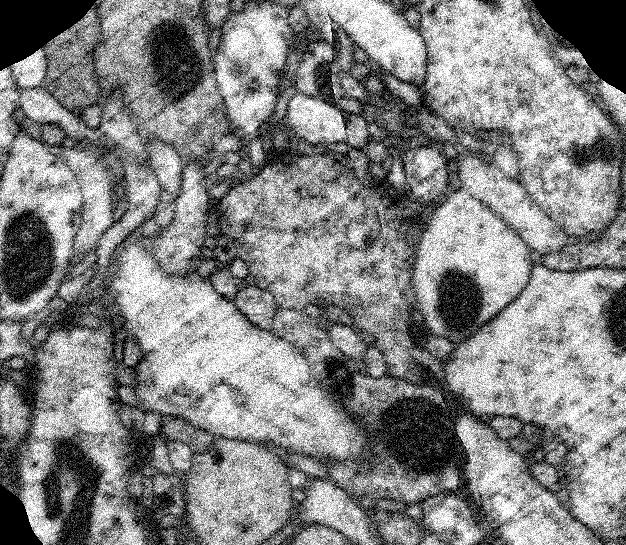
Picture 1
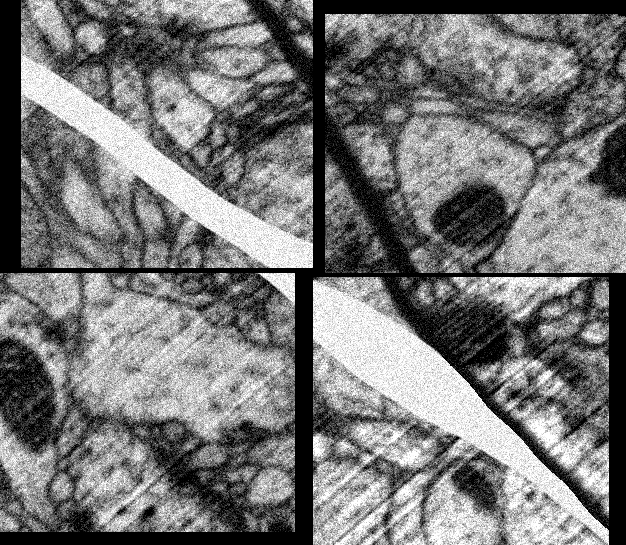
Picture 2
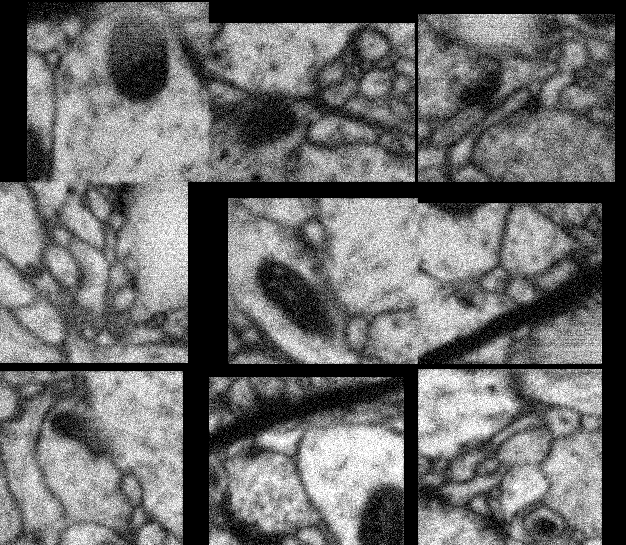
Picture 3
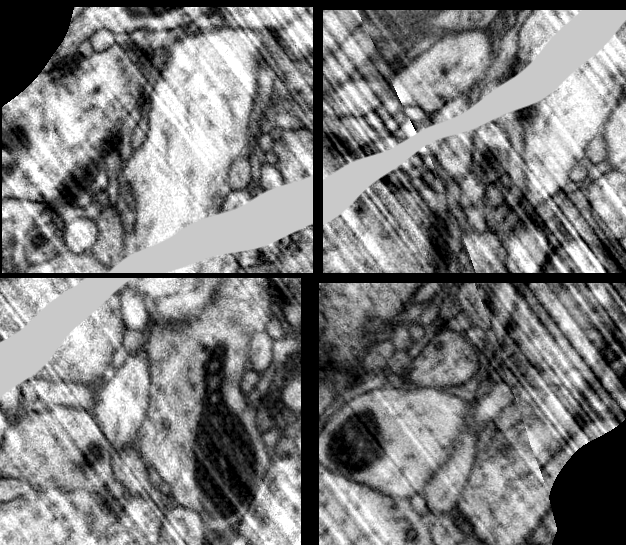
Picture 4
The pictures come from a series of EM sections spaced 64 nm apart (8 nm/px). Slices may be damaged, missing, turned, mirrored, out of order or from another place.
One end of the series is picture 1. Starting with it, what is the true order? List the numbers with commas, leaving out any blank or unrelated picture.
1, 4, 2, 3

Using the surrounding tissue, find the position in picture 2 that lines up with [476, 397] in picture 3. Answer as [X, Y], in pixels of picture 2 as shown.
[256, 384]

